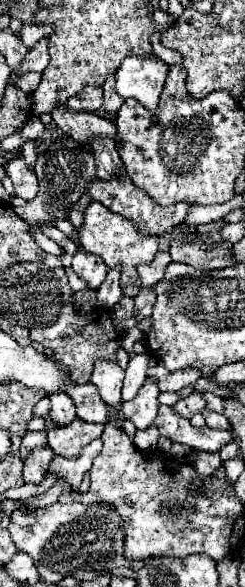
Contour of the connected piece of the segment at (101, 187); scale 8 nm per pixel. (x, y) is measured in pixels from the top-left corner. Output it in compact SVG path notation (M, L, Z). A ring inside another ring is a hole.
M113 175L109 181L101 181L101 179L93 179L89 185L87 185L87 193L71 207L71 213L67 217L67 221L75 227L75 231L79 231L79 227L83 225L83 215L85 215L85 209L91 201L99 201L103 203L107 209L131 219L135 223L135 229L141 233L141 235L163 235L167 231L171 231L173 227L177 227L179 223L183 223L187 211L189 211L189 203L177 203L177 205L169 205L169 207L163 207L163 205L155 205L151 201L151 197L147 197L147 193L143 193L143 189L135 187L133 181L127 177L127 175Z

